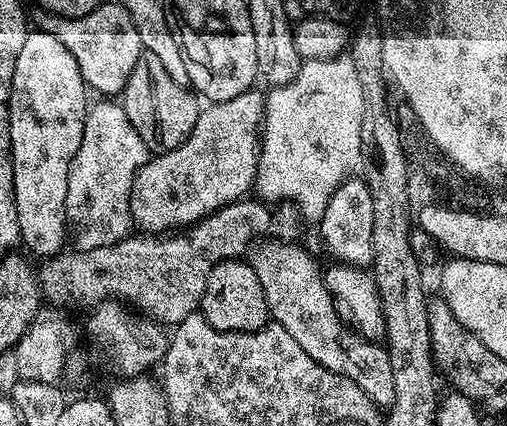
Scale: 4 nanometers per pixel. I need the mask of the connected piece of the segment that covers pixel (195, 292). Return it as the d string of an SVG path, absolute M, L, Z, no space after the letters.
M245 197L219 207L212 215L179 233L132 233L126 239L102 245L102 249L72 249L61 253L39 268L43 298L52 305L123 301L165 325L181 323L190 313L200 310L206 281L214 265L247 256L253 246L252 239L271 237L276 241L292 241L297 238L301 212L292 205L277 206L280 207L277 211L268 207L271 206L259 198Z

